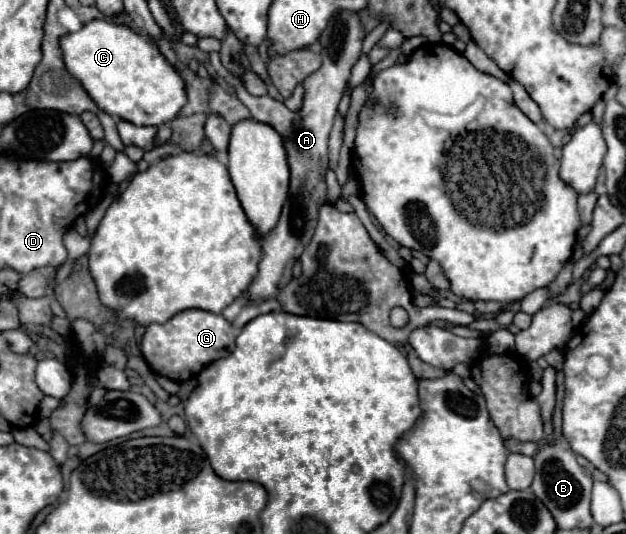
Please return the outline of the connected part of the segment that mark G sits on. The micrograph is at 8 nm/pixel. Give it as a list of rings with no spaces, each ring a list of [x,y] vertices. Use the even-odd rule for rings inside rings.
[[[189,309],[179,311],[167,323],[149,325],[141,341],[141,353],[153,373],[181,383],[195,377],[205,365],[213,363],[215,359],[227,357],[235,349],[235,337],[237,329],[223,315],[213,315],[201,309]],[[169,347],[173,347],[171,351],[175,353],[171,355],[175,357],[169,357]]]

